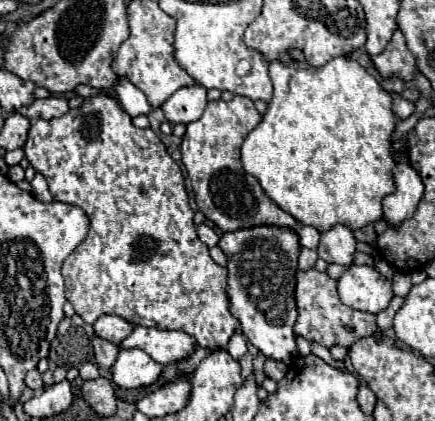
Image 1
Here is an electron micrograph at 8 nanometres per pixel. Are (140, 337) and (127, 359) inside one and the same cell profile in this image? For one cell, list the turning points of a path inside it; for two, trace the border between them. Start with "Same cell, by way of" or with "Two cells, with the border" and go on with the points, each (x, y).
Two cells, with the border (120, 348), (138, 348), (143, 350), (162, 367)

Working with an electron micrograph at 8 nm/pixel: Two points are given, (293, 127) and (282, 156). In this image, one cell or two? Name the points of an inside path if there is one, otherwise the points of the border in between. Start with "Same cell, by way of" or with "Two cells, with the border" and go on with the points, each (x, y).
Same cell, by way of (285, 141)

